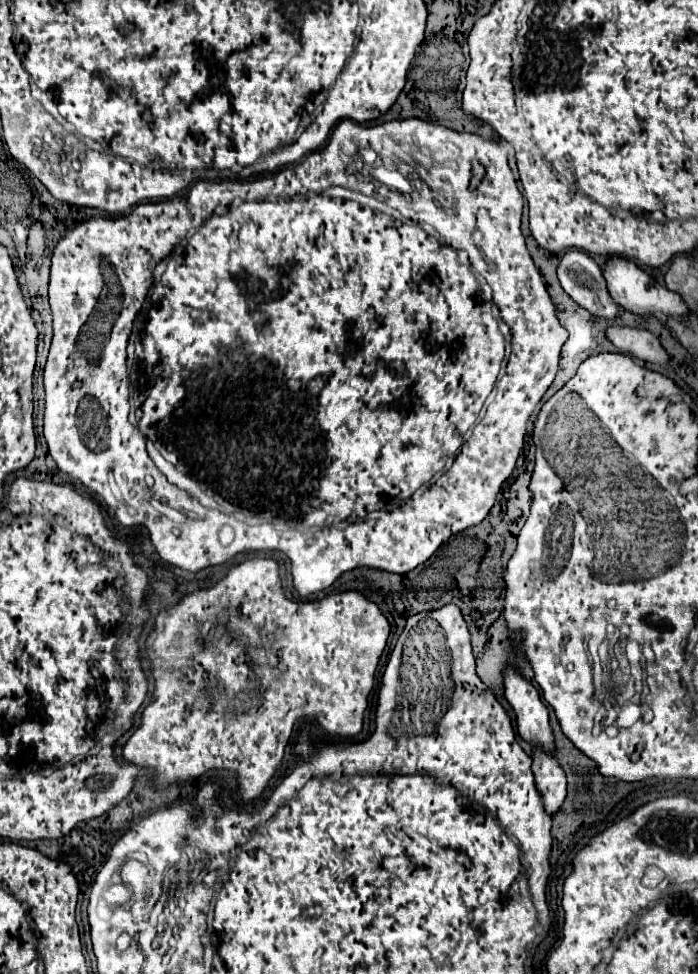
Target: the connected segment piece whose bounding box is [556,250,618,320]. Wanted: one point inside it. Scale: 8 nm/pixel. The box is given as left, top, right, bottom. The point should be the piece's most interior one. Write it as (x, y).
(581, 278)

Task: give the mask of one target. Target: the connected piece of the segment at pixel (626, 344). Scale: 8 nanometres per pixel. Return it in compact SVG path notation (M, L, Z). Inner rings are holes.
M612 324L606 328L604 334L622 354L630 354L634 358L654 362L654 364L668 364L670 362L670 356L660 346L658 338L646 330Z

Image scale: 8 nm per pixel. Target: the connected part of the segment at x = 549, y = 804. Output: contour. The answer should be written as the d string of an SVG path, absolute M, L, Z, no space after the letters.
M532 750L532 772L544 810L554 816L566 798L566 776L558 760L554 756L550 758L542 750Z

